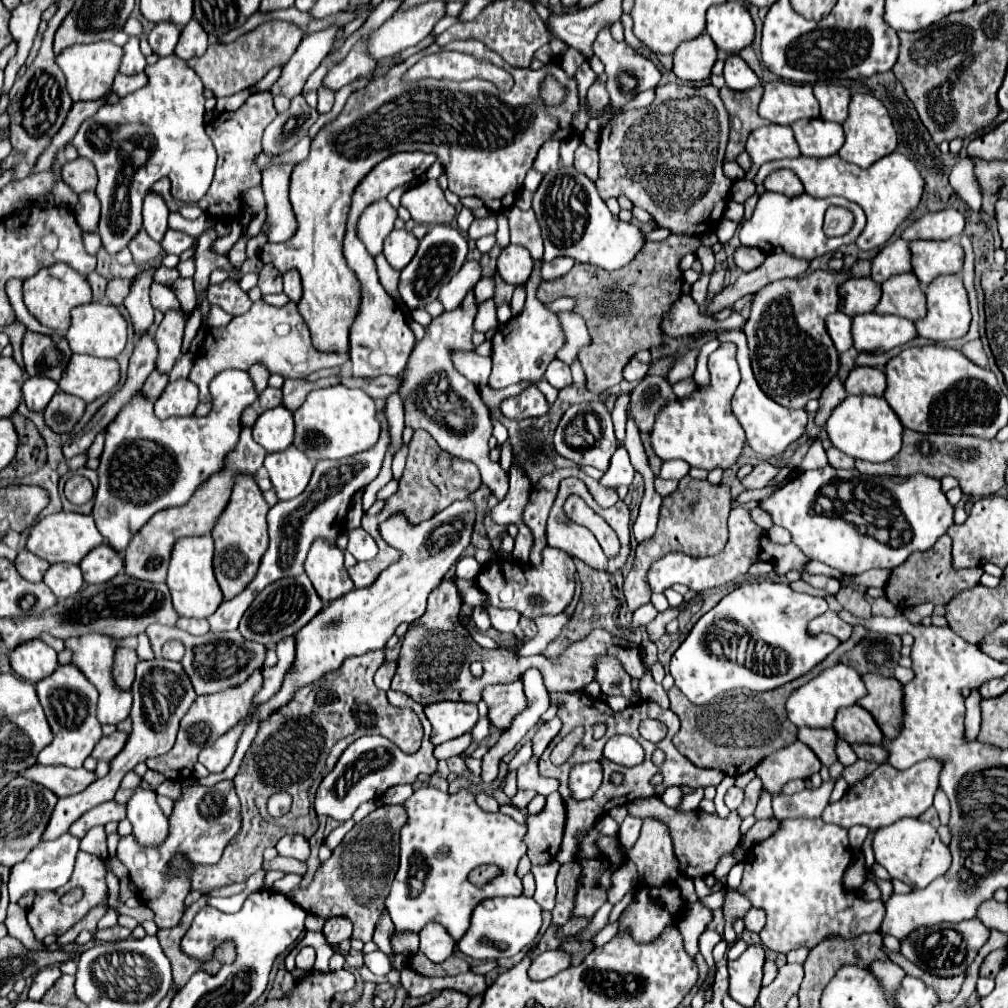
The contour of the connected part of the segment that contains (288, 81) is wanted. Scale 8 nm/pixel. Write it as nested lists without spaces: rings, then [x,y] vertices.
[[[329,26],[319,32],[305,34],[297,52],[291,56],[287,66],[281,72],[281,78],[273,84],[273,94],[285,94],[287,98],[293,98],[303,92],[303,86],[311,72],[319,68],[323,58],[333,48],[335,36],[341,26]]]

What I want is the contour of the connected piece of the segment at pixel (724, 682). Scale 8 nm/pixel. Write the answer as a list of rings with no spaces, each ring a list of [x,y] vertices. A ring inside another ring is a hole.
[[[769,580],[741,584],[715,608],[703,614],[685,642],[675,650],[671,658],[671,676],[675,678],[675,686],[693,704],[707,704],[717,694],[735,688],[765,692],[783,686],[823,662],[841,644],[829,634],[807,634],[809,620],[821,616],[827,610],[825,598],[795,592],[789,588],[789,584]],[[743,638],[747,640],[747,648],[737,656],[727,654],[729,648],[725,650],[725,646],[729,642],[725,640]],[[715,640],[719,642],[719,650],[713,650]]]

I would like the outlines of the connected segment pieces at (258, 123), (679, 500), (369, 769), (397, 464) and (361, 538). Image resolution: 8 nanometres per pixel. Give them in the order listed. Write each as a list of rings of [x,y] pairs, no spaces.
[[[253,92],[239,110],[227,112],[227,116],[223,112],[221,116],[217,116],[213,122],[207,124],[207,134],[215,144],[219,160],[217,160],[213,184],[197,206],[205,210],[213,220],[215,220],[215,204],[227,204],[229,218],[235,218],[241,212],[245,192],[261,184],[261,172],[259,172],[259,166],[255,164],[255,158],[257,154],[261,154],[263,130],[267,128],[267,124],[275,120],[275,116],[277,116],[277,110],[273,108],[271,92]]]
[[[691,476],[679,480],[677,492],[663,498],[655,536],[647,542],[641,542],[635,550],[633,568],[623,584],[623,592],[631,610],[637,610],[639,606],[649,602],[651,588],[647,586],[647,570],[651,562],[663,558],[663,554],[685,552],[689,556],[705,557],[713,556],[719,550],[723,550],[727,542],[727,516],[731,510],[729,504],[731,504],[731,494],[729,488],[723,484],[713,486],[707,480],[693,480]]]
[[[387,690],[387,698],[393,706],[411,708],[421,718],[421,724],[425,730],[421,748],[415,754],[405,754],[393,742],[379,738],[379,736],[363,736],[363,738],[355,740],[353,744],[349,744],[345,748],[345,752],[341,754],[335,768],[323,778],[323,782],[317,790],[315,812],[319,816],[331,816],[333,820],[345,822],[353,816],[353,812],[359,808],[359,804],[383,796],[383,792],[387,788],[397,786],[397,784],[413,784],[419,774],[431,776],[437,770],[437,760],[433,756],[433,744],[429,742],[431,724],[423,714],[423,706],[419,702],[415,702],[413,698],[409,698],[407,694],[397,692],[397,690]]]
[[[407,444],[401,446],[401,450],[393,456],[393,478],[401,478],[403,468],[405,468],[405,460],[407,460]]]
[[[357,528],[357,530],[351,530],[351,532],[349,532],[347,552],[351,552],[357,562],[371,560],[371,558],[375,558],[375,554],[377,554],[377,544],[375,544],[375,540],[373,540],[365,530]]]

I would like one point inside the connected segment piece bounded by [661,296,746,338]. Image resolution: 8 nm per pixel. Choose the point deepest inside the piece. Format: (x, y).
(684, 318)

